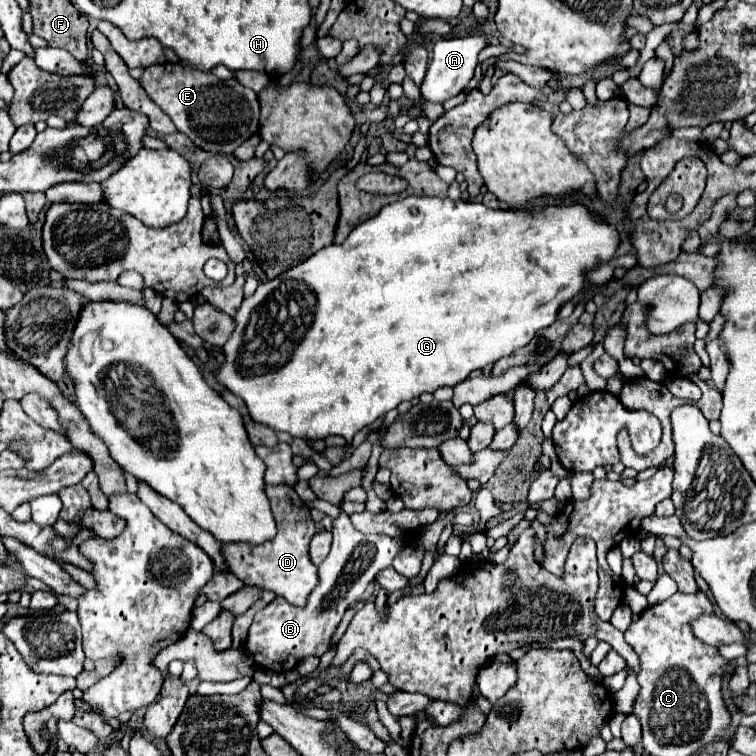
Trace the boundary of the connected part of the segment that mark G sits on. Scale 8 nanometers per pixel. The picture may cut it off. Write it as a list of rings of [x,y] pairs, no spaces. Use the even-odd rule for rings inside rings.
[[[405,197],[401,201],[385,205],[375,217],[355,227],[341,245],[327,245],[307,261],[291,267],[283,275],[261,283],[253,297],[245,299],[241,311],[235,315],[235,331],[225,343],[225,363],[217,373],[217,379],[231,393],[241,397],[257,423],[273,427],[273,431],[287,431],[301,439],[325,439],[327,435],[341,435],[347,441],[357,431],[371,425],[377,417],[395,409],[401,401],[411,401],[421,393],[433,393],[435,389],[449,385],[455,387],[471,371],[483,369],[509,357],[515,349],[525,347],[539,329],[545,329],[557,321],[559,309],[571,301],[585,285],[587,273],[615,257],[621,245],[621,235],[615,225],[599,219],[597,213],[583,203],[573,201],[569,205],[545,205],[543,209],[489,209],[479,201],[451,201],[439,197]]]

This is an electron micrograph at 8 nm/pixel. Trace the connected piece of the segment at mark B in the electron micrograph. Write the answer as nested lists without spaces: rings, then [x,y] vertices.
[[[341,513],[333,521],[333,545],[331,545],[327,559],[319,565],[319,585],[307,597],[307,605],[297,607],[297,605],[287,603],[283,597],[275,597],[265,609],[255,613],[255,619],[249,627],[249,635],[245,641],[245,651],[251,653],[255,665],[265,669],[265,671],[283,673],[283,671],[291,671],[301,659],[305,659],[309,655],[321,657],[331,647],[331,637],[333,637],[343,613],[347,611],[347,607],[361,599],[365,587],[377,577],[379,571],[391,567],[393,559],[401,553],[403,547],[405,547],[403,539],[393,539],[393,537],[389,539],[389,535],[363,535],[363,533],[359,533],[357,529],[351,527],[349,515]]]

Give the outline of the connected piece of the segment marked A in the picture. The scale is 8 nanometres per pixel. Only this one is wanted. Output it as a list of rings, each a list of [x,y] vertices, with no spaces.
[[[471,35],[463,39],[441,39],[433,47],[433,59],[431,65],[425,73],[425,79],[421,83],[421,99],[425,103],[445,103],[447,99],[459,95],[469,81],[473,79],[475,65],[477,65],[477,55],[479,51],[487,45],[487,41],[481,35]]]

